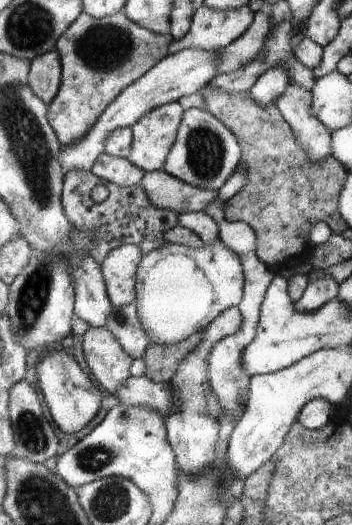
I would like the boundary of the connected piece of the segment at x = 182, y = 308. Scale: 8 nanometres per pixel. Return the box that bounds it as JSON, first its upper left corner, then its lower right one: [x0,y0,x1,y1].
[135,240,246,345]

